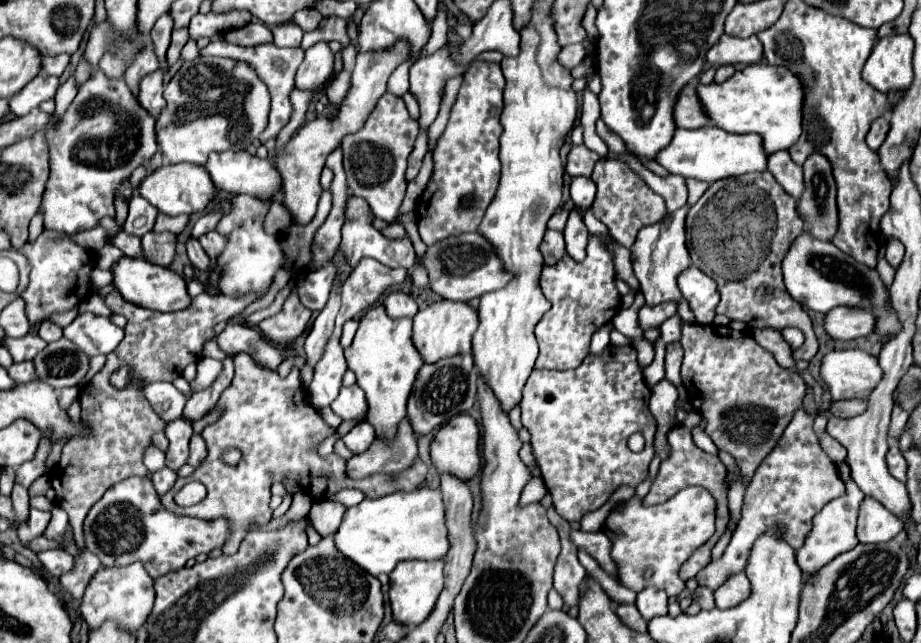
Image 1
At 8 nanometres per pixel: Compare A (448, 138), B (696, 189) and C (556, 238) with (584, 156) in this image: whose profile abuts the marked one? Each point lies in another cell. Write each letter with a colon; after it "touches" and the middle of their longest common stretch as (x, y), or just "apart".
A: apart
B: apart
C: apart

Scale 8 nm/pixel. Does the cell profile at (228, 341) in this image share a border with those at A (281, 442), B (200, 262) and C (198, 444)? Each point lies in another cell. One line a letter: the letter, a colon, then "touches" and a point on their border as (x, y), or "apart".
A: touches (243, 352)
B: apart
C: apart

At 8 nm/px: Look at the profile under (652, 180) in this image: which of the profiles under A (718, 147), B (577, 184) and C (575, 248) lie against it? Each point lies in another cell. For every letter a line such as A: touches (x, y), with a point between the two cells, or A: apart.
A: touches (679, 175)
B: apart
C: apart

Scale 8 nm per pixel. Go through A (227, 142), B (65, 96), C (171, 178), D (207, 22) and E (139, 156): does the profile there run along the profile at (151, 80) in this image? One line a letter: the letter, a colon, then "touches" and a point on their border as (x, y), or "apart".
A: touches (165, 102)
B: apart
C: apart
D: apart
E: touches (144, 107)

